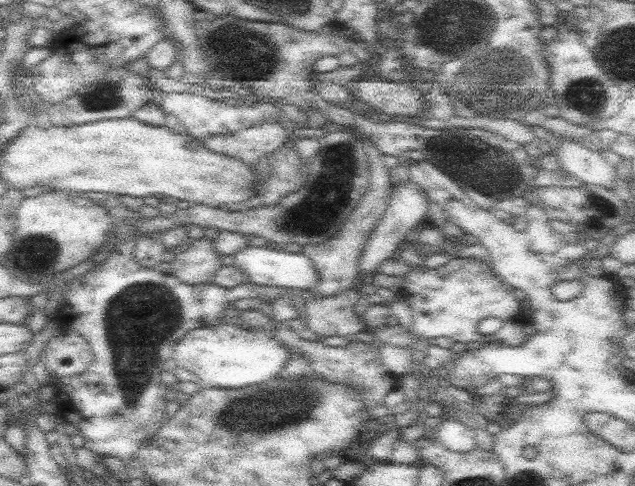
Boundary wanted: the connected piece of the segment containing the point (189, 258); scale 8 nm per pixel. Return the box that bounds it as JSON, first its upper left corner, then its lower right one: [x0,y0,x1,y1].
[168,237,223,286]

